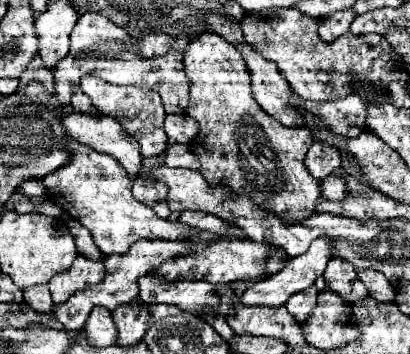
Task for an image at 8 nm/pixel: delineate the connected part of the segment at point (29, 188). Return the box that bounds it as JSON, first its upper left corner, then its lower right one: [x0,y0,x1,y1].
[20,179,46,197]

